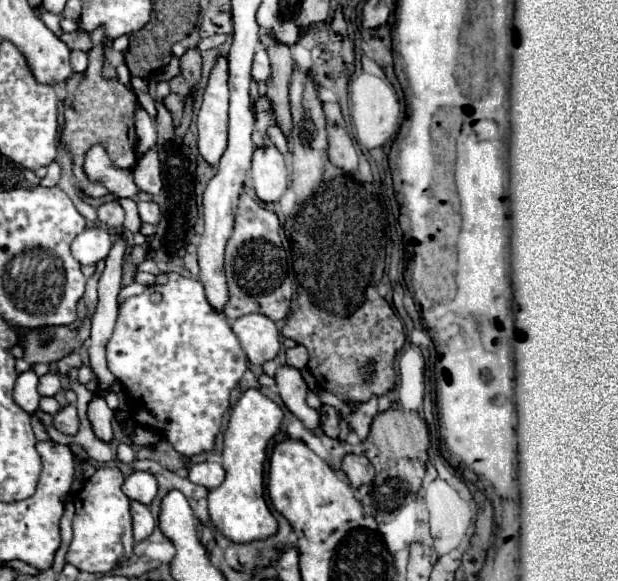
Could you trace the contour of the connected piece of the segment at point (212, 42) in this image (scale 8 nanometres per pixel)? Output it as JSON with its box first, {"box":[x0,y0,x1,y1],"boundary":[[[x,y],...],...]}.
{"box":[197,34,227,52],"boundary":[[[215,34],[215,36],[209,36],[209,38],[203,38],[203,40],[199,40],[197,48],[199,48],[201,52],[203,52],[203,50],[211,50],[211,48],[217,48],[217,46],[221,46],[225,40],[227,40],[227,36],[219,36],[219,34]]]}

